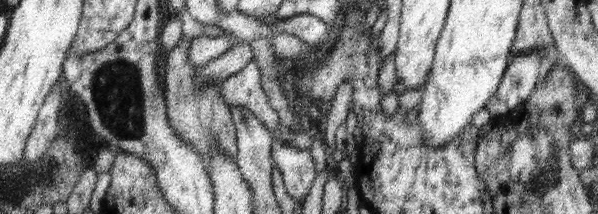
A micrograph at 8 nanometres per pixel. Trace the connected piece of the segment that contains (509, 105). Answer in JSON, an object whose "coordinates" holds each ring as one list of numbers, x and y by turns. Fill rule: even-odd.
{"coordinates":[[544,54,513,56,500,83,498,92,486,106,491,115,508,115,523,105,546,75,547,61]]}

